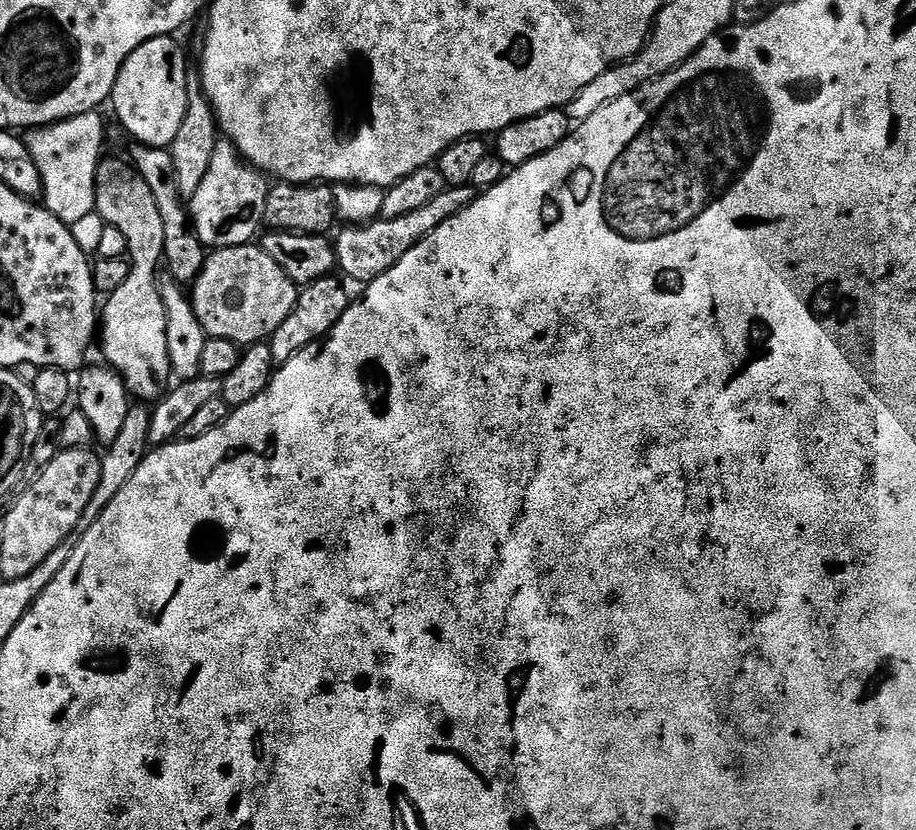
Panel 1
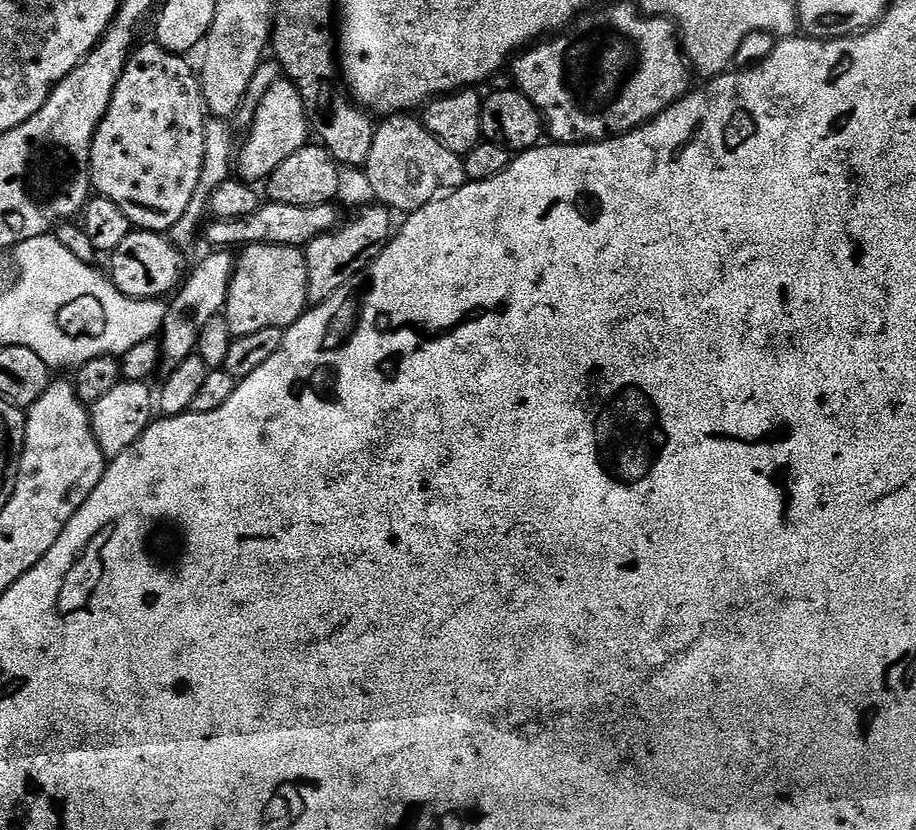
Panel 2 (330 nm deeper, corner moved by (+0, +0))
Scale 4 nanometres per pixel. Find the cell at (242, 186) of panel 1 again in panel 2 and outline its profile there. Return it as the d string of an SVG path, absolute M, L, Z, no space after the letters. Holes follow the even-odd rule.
M287 78L276 80L270 90L266 90L266 98L262 98L262 106L252 113L250 123L252 129L238 148L238 172L248 182L267 181L274 169L282 166L290 154L298 154L298 150L302 150L310 140L308 111L304 109L298 90Z

